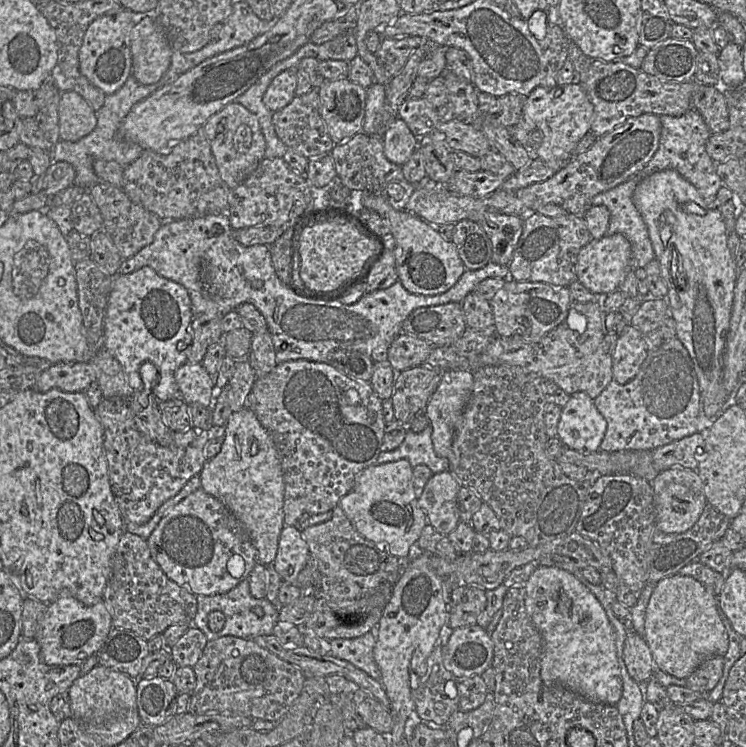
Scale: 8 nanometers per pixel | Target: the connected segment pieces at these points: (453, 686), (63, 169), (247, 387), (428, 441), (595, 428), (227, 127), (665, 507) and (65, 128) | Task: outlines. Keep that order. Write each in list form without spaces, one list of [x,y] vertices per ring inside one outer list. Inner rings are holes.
[[[445,623],[440,630],[435,647],[427,659],[427,671],[421,678],[411,678],[411,689],[415,703],[415,712],[422,722],[428,725],[444,727],[452,714],[459,709],[460,679],[447,670],[443,663],[443,648],[454,629]]]
[[[53,161],[47,170],[32,180],[31,194],[52,196],[74,184],[75,170],[65,161]]]
[[[248,359],[234,360],[236,365],[231,380],[222,390],[214,385],[211,403],[207,407],[214,427],[225,426],[234,412],[247,406],[248,395],[257,379]]]
[[[430,422],[420,433],[407,429],[402,444],[392,451],[381,451],[376,463],[384,464],[406,459],[412,468],[424,464],[433,474],[449,471],[449,461],[436,455],[432,442],[433,428]]]
[[[585,392],[570,395],[568,402],[561,408],[561,415],[557,426],[557,437],[563,445],[580,453],[591,453],[599,450],[600,443],[605,436],[607,421],[598,411]]]
[[[236,101],[225,105],[202,126],[222,180],[232,190],[238,187],[265,158],[265,139],[257,117]]]
[[[672,467],[660,472],[651,482],[655,504],[655,528],[666,534],[680,534],[691,529],[708,503],[697,470]]]
[[[64,91],[59,100],[60,140],[75,142],[93,131],[97,124],[96,112],[77,92]]]

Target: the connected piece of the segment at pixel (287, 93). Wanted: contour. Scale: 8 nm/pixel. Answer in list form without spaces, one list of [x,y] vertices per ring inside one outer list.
[[[286,69],[280,72],[267,87],[263,95],[263,103],[271,112],[283,109],[296,96],[296,86],[295,69]]]

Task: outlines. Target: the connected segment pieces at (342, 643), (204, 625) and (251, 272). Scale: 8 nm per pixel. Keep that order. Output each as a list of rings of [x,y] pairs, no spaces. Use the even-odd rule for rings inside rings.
[[[377,626],[368,633],[349,639],[331,639],[330,654],[353,664],[370,677],[380,680],[381,672],[375,662],[373,650],[376,643]]]
[[[244,579],[226,593],[196,595],[196,599],[197,612],[192,621],[192,626],[200,629],[208,641],[224,636],[235,636],[252,640],[257,636],[272,635],[273,628],[279,621],[279,607],[269,602],[266,598],[254,598],[250,594],[248,579]],[[214,610],[221,611],[225,616],[225,625],[219,632],[212,632],[208,626],[208,615]]]
[[[227,213],[163,221],[150,244],[135,255],[122,260],[118,274],[129,274],[144,266],[151,267],[161,277],[186,288],[194,317],[201,314],[223,316],[243,303],[253,304],[267,322],[277,364],[299,359],[329,364],[329,354],[340,349],[360,352],[374,363],[387,362],[390,345],[402,333],[404,321],[414,310],[451,302],[462,304],[464,298],[484,279],[509,278],[508,265],[499,265],[490,261],[483,268],[466,270],[452,288],[438,295],[412,294],[397,281],[387,289],[365,293],[355,304],[345,305],[341,301],[325,302],[301,296],[288,282],[284,284],[278,278],[269,250],[270,245],[243,246],[233,237],[233,232]]]

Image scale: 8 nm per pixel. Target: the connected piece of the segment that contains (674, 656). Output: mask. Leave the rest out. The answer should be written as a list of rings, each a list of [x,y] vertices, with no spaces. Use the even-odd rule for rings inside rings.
[[[679,573],[666,577],[655,585],[646,609],[644,639],[651,650],[654,666],[678,679],[686,679],[710,657],[724,657],[729,646],[726,628],[716,608],[715,594],[709,593],[694,578]]]

